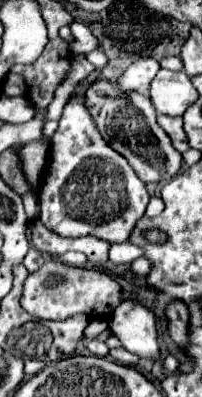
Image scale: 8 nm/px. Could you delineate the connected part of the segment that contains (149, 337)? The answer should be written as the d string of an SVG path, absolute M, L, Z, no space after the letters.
M139 300L123 302L109 318L109 328L121 340L123 348L149 360L159 358L157 328L153 312Z

